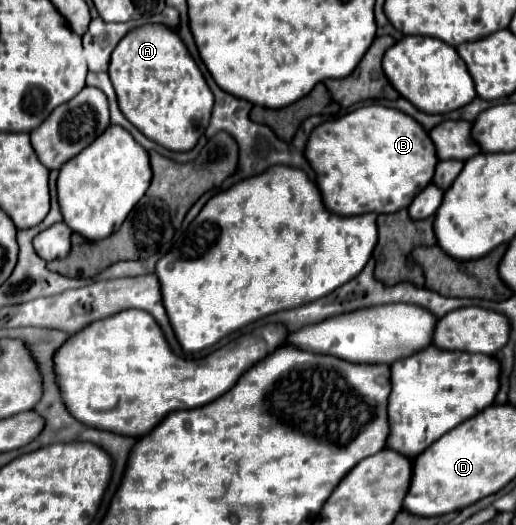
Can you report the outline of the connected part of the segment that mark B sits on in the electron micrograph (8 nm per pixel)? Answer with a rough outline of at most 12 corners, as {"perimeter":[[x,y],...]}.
{"perimeter":[[381,105],[317,125],[305,157],[337,215],[431,183],[427,131]]}

